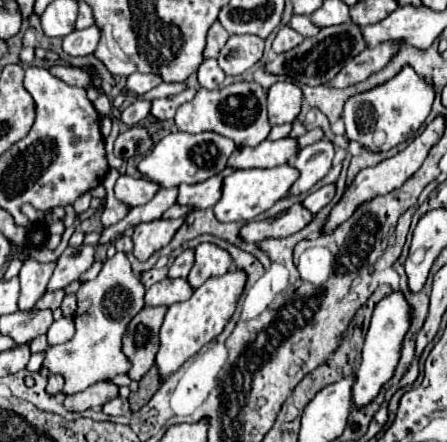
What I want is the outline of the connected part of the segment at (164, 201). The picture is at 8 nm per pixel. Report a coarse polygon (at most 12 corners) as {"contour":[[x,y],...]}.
{"contour":[[162,188],[148,204],[132,208],[126,218],[108,226],[100,242],[110,242],[140,222],[158,220],[178,190]]}

